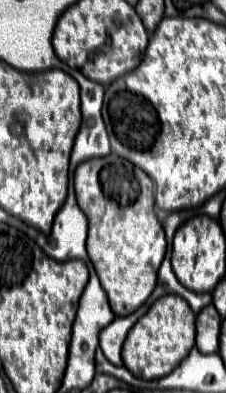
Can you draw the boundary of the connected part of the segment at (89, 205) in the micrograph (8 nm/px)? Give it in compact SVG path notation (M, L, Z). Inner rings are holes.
M105 155L75 169L77 203L89 219L87 253L115 315L129 315L147 301L157 283L157 269L167 241L155 215L155 187L145 171L123 157Z

